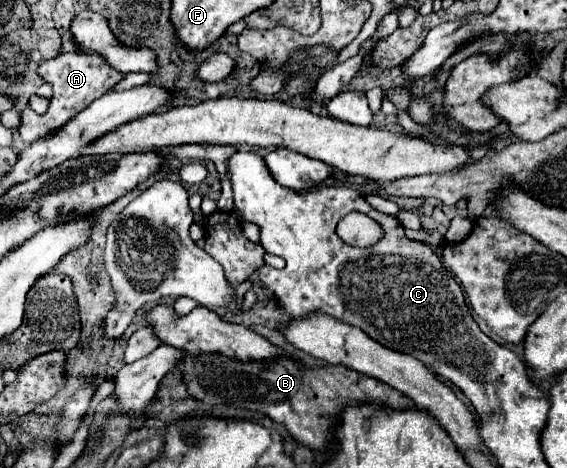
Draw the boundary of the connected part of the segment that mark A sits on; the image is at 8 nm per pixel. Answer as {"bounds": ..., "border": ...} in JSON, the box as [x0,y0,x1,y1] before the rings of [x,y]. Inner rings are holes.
{"bounds":[17,53,121,143],"border":[[[61,53],[59,57],[41,65],[39,75],[53,85],[53,97],[49,103],[49,111],[45,115],[35,115],[30,108],[25,108],[21,113],[21,125],[17,129],[21,138],[26,143],[33,143],[39,135],[49,135],[53,129],[59,129],[65,121],[77,115],[81,109],[91,105],[97,97],[107,93],[117,81],[121,81],[121,73],[111,69],[103,57],[93,53]]]}

